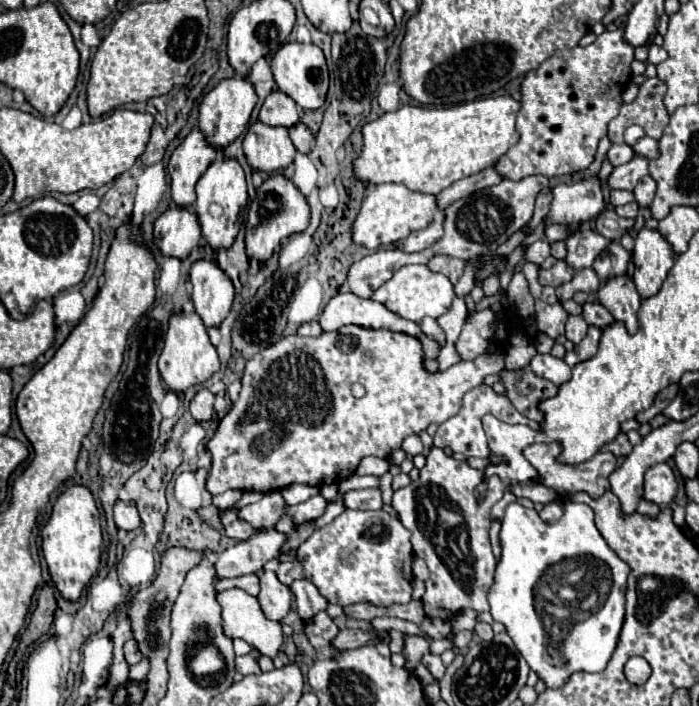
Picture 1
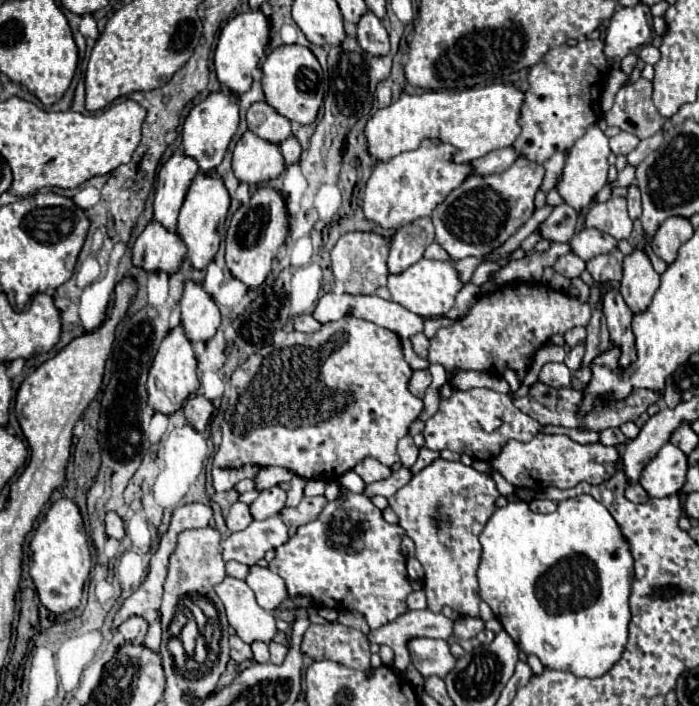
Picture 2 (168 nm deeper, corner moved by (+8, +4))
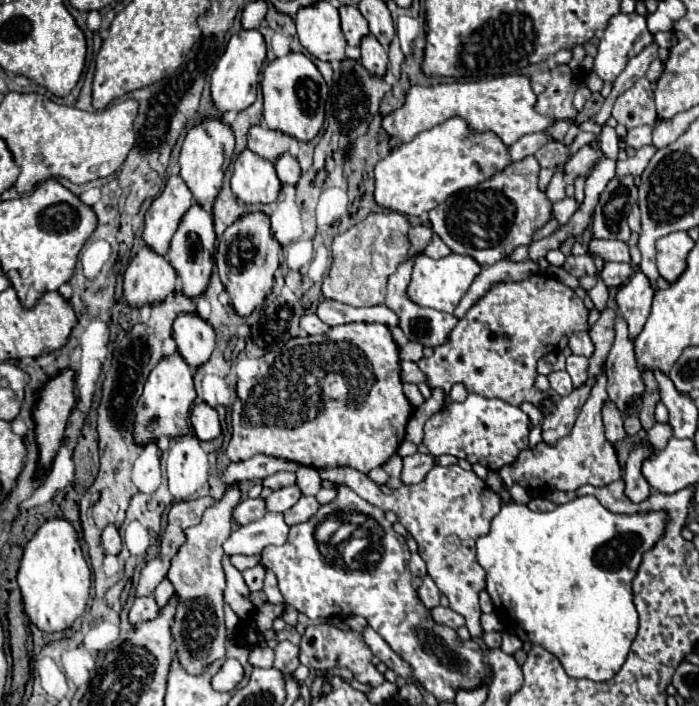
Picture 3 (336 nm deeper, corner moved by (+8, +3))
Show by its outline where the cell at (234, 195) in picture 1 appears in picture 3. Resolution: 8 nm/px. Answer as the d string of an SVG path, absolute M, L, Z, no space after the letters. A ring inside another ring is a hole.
M191 205L191 209L185 213L177 233L171 239L169 253L165 255L169 259L169 263L173 263L173 269L177 271L177 277L181 279L183 295L195 299L207 289L209 279L211 279L211 269L213 269L213 255L215 255L213 213L199 205Z

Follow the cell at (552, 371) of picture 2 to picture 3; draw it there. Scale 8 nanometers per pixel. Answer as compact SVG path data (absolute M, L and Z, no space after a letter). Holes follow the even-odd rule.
M555 371L549 375L549 381L551 381L551 389L557 393L557 395L569 395L573 391L573 383L571 383L571 377L567 371Z

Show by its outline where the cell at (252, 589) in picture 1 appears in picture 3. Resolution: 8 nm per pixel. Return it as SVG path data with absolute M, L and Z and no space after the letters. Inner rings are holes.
M231 555L231 563L239 569L245 571L249 567L255 567L261 563L261 555Z

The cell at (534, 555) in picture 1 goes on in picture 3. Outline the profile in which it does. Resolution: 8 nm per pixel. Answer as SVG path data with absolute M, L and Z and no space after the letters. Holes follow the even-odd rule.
M577 497L551 513L535 513L513 501L505 503L491 521L491 531L477 539L477 561L487 571L487 593L505 631L543 645L561 661L569 677L609 681L625 663L639 627L631 593L633 577L645 551L665 535L665 525L665 511L619 515L607 511L595 497Z

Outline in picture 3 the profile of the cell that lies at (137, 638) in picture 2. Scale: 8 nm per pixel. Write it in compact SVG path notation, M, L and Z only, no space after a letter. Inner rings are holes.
M149 595L149 597L137 597L133 601L133 607L129 611L129 621L133 625L137 623L143 623L143 621L149 621L149 619L155 619L157 617L157 603L155 603L155 597Z

